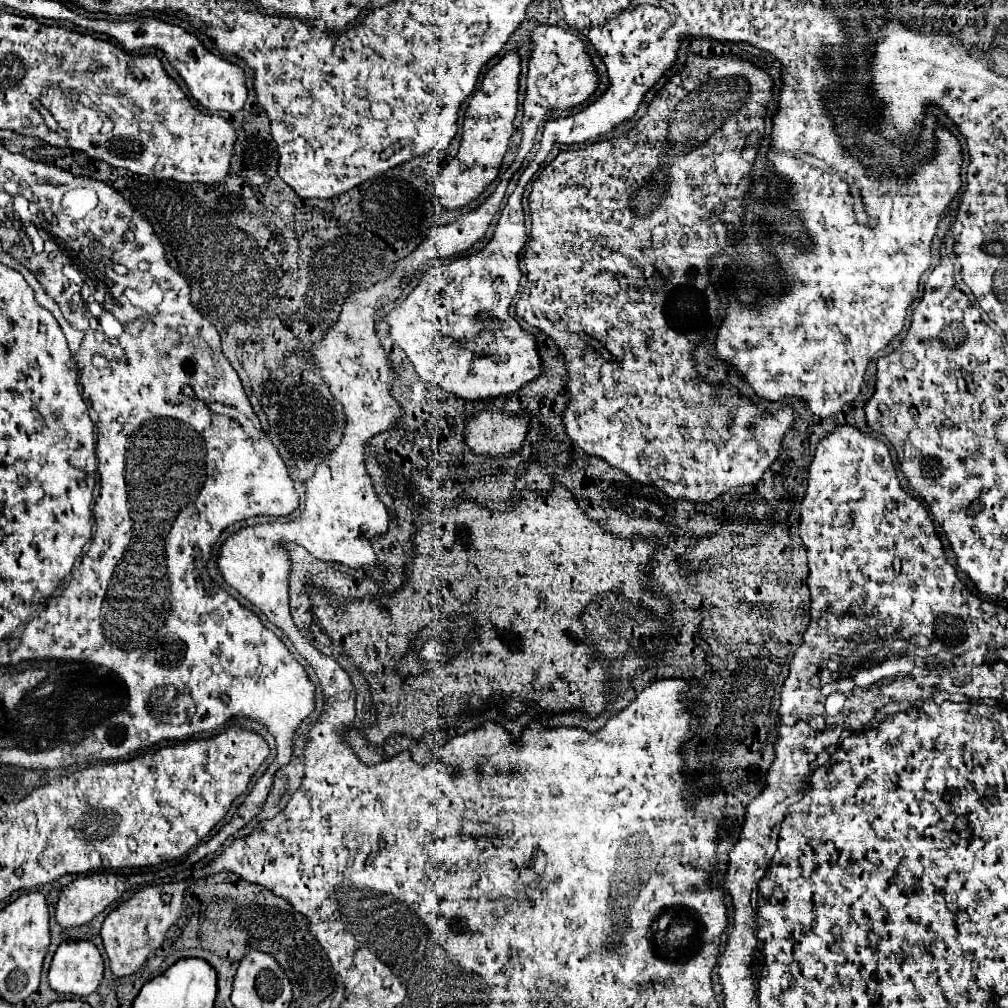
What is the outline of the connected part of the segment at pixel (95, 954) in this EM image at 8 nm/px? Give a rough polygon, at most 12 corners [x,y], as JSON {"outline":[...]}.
{"outline":[[63,942],[49,968],[59,994],[89,996],[103,978],[93,942]]}

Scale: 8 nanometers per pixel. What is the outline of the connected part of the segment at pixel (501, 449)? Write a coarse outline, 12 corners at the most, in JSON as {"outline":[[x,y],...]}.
{"outline":[[479,412],[465,440],[475,454],[521,450],[525,416]]}

